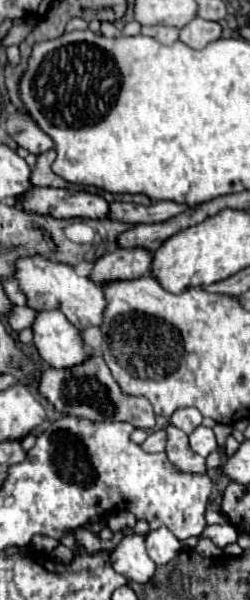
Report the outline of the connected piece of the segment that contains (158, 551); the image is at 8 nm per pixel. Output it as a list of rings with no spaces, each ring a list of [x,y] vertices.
[[[158,528],[148,532],[146,536],[146,548],[150,558],[156,564],[168,564],[172,558],[176,558],[182,550],[182,542],[166,528]]]

